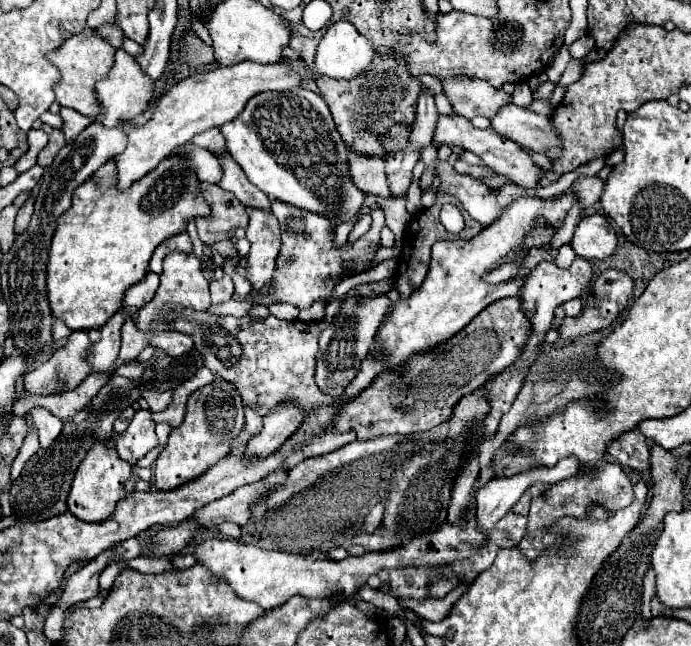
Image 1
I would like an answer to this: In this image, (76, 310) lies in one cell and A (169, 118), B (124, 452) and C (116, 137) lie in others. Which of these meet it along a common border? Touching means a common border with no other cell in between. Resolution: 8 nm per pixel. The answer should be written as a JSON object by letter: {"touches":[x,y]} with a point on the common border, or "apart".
{"A":{"touches":[141,177]},"B":"apart","C":{"touches":[54,234]}}

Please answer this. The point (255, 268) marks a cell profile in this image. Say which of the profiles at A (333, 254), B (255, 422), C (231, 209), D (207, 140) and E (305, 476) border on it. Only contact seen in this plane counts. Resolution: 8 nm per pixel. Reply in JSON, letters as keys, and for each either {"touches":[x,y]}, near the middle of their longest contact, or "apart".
{"A":{"touches":[279,245]},"B":"apart","C":{"touches":[248,217]},"D":"apart","E":"apart"}

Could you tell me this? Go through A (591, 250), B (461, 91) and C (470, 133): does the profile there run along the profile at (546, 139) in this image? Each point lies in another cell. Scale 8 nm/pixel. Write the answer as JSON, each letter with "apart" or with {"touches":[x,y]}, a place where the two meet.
{"A":"apart","B":{"touches":[500,110]},"C":{"touches":[506,137]}}

